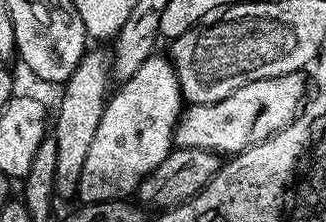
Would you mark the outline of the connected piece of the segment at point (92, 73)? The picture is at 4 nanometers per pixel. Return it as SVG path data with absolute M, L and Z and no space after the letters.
M88 49L77 64L73 76L62 87L63 99L59 102L59 111L53 114L53 137L57 140L57 176L55 193L60 199L74 199L79 193L81 168L85 168L85 156L97 136L97 124L101 124L103 109L107 107L109 91L113 83L113 58L103 50Z

